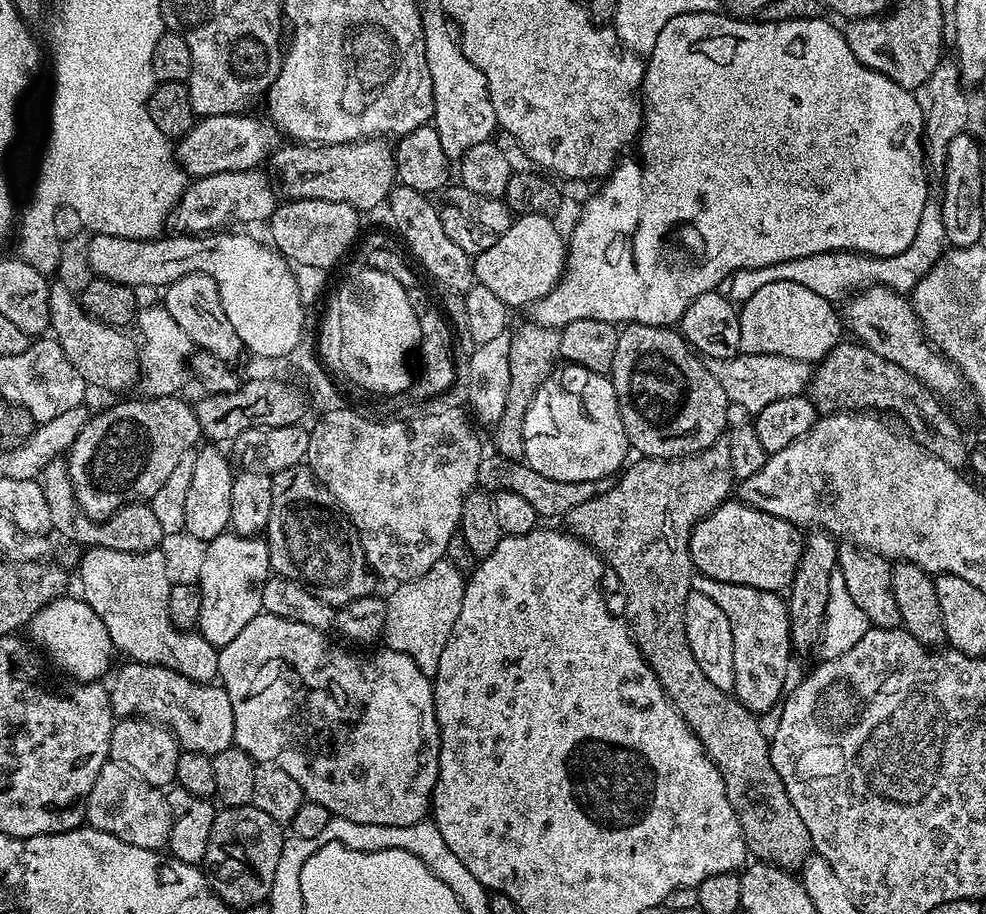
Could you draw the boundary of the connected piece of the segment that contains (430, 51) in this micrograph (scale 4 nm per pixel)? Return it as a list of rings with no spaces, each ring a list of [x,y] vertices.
[[[430,18],[424,20],[424,53],[426,66],[432,75],[432,93],[434,94],[434,114],[431,123],[438,130],[438,139],[442,141],[442,150],[449,158],[463,156],[470,146],[492,140],[497,131],[494,106],[490,102],[490,90],[486,78],[470,58],[466,58],[463,48],[455,39],[444,37],[444,28]]]

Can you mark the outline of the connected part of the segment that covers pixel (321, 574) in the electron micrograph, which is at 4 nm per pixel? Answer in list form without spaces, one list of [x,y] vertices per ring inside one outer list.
[[[307,463],[271,473],[273,502],[266,529],[271,571],[305,584],[322,602],[339,606],[377,591],[377,577],[368,567],[356,527],[341,512]]]

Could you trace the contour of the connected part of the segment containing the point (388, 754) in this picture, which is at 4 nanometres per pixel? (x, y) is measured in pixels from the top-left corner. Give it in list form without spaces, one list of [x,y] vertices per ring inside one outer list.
[[[264,612],[263,614],[253,618],[249,624],[239,632],[238,638],[234,638],[234,642],[230,642],[225,648],[219,649],[220,657],[218,658],[218,666],[220,667],[219,683],[226,690],[226,694],[230,694],[230,706],[234,706],[234,744],[246,754],[250,754],[253,760],[262,764],[277,764],[282,766],[282,770],[286,770],[286,774],[290,774],[290,778],[294,778],[294,782],[300,784],[307,799],[318,802],[318,806],[326,806],[326,810],[333,817],[349,820],[350,822],[358,822],[359,824],[373,824],[374,826],[410,826],[418,821],[425,819],[429,815],[432,807],[432,791],[436,785],[438,778],[438,762],[440,761],[440,727],[436,721],[436,703],[434,702],[434,694],[432,693],[433,681],[426,674],[422,674],[422,670],[418,670],[418,666],[414,666],[414,658],[410,658],[401,652],[393,652],[391,650],[383,650],[384,652],[376,652],[373,656],[368,656],[363,660],[356,652],[347,652],[344,648],[339,648],[336,644],[328,641],[329,637],[325,633],[314,630],[314,626],[306,626],[302,622],[294,622],[286,618],[278,618],[274,614]]]

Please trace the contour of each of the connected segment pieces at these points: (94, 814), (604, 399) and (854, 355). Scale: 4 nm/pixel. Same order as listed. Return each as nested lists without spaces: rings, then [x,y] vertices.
[[[109,762],[98,770],[98,778],[94,778],[94,786],[84,802],[84,814],[87,827],[114,834],[114,838],[130,846],[160,850],[168,843],[172,811],[167,795],[121,764]]]
[[[565,363],[557,367],[544,379],[542,386],[538,386],[524,415],[522,434],[523,463],[538,470],[538,474],[543,474],[545,478],[558,478],[558,482],[590,482],[603,476],[612,476],[621,471],[625,463],[624,455],[630,452],[628,435],[622,426],[620,403],[611,379],[577,364]]]
[[[851,343],[835,344],[824,355],[824,359],[815,365],[812,381],[806,392],[817,413],[875,410],[880,414],[888,414],[888,411],[892,411],[908,423],[907,431],[912,439],[923,444],[931,456],[937,456],[942,462],[946,462],[946,466],[963,469],[968,463],[970,444],[969,441],[964,441],[959,426],[944,413],[945,405],[918,378],[914,378],[914,374],[902,370],[902,366],[886,362],[882,354],[874,354],[874,350],[870,350],[865,344]]]

